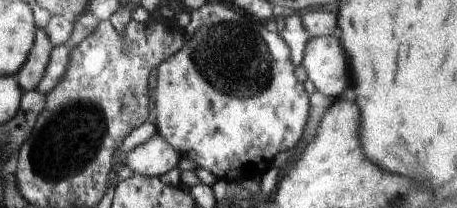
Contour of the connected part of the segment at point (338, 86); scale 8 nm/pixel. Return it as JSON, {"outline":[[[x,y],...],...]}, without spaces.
{"outline":[[[334,37],[310,38],[304,49],[302,67],[316,91],[324,93],[324,97],[336,99],[348,85],[346,61]]]}

